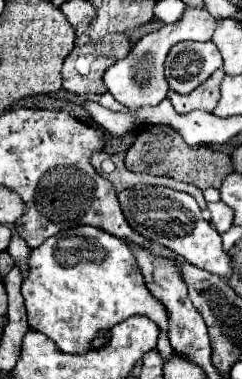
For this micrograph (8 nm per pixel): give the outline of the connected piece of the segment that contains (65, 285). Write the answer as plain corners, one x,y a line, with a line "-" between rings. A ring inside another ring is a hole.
96,227
68,229
66,237
60,233
48,237
40,247
32,249
27,260
28,275
22,281
22,297
28,311
28,325
34,331
44,333
56,343
56,329
88,329
88,343
56,343
64,353
86,353
92,349
92,339
100,331
110,331
116,323
132,317
146,315
162,331
168,331
166,307
154,299
146,287
144,275
126,241
114,239
112,235
-
78,245
80,247
72,247
-
74,249
80,249
80,263

